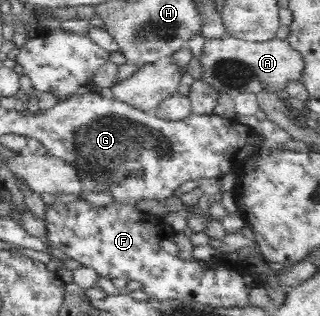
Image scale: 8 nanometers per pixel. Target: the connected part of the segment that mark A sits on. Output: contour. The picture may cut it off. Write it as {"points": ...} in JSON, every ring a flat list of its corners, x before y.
{"points":[[232,36,205,38,200,56,201,81,215,88,219,94,236,96,241,92,284,90,286,81,300,79,303,60,290,48,287,40,274,37,264,42,246,42]]}

